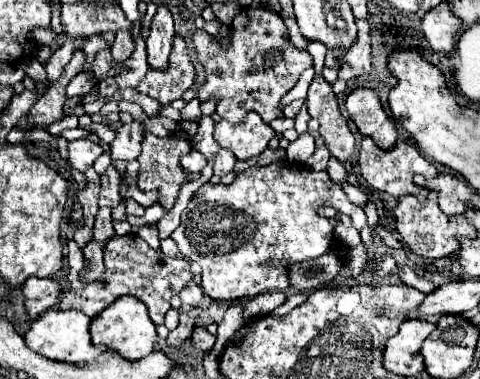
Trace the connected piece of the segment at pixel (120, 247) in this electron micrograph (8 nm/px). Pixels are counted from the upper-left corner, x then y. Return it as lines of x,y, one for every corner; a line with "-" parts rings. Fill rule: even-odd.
136,234
128,236
114,236
108,240
104,248
104,274
98,286
86,286
84,290
68,290
64,292
64,298
60,298
62,310
80,310
86,316
94,318
98,312
102,312
108,304
112,304
120,296
136,296
140,298
150,312
150,318
154,324
164,322
164,314
170,308
170,298
178,294
188,280
192,280
190,264
184,258
166,258
160,250
150,248
142,238
-
176,286
176,288
174,288

